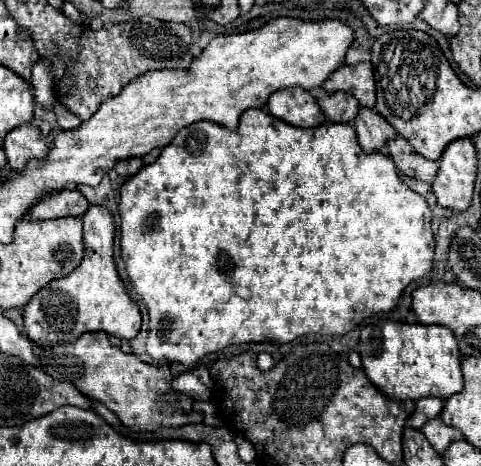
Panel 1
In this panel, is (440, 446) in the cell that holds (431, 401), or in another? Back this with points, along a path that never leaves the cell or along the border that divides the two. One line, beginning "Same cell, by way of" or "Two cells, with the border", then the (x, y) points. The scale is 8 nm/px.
Two cells, with the border (421, 430), (422, 426), (424, 426), (424, 424), (428, 420), (436, 418), (436, 416), (440, 415)

